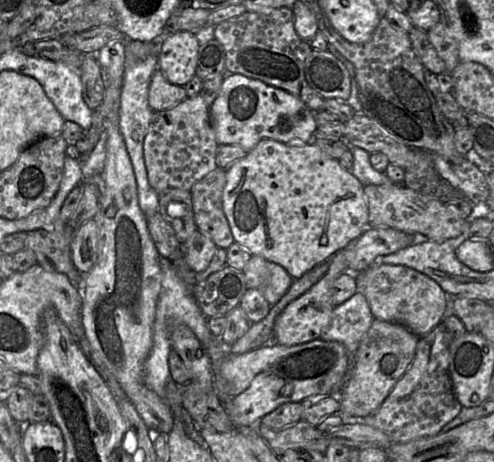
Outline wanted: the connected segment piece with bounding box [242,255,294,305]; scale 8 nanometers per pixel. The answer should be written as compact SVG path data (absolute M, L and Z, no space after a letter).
M251 255L242 272L247 288L258 289L270 305L278 303L294 281L282 266L258 255Z

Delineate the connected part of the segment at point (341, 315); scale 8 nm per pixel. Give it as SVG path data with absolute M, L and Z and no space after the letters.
M356 292L334 308L329 327L320 336L324 341L340 342L347 349L347 378L354 371L358 347L373 320L374 316L366 297L363 293Z

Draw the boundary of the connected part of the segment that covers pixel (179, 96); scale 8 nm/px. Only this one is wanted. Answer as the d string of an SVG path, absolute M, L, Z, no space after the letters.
M158 68L152 75L148 103L153 112L170 109L187 98L183 86L170 83Z

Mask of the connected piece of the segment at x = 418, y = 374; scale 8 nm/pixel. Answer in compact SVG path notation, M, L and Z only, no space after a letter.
M441 322L431 332L420 337L416 355L406 373L373 414L374 417L364 420L364 423L389 435L393 443L406 443L440 434L442 427L453 420L463 407L454 393L445 331L446 327Z

